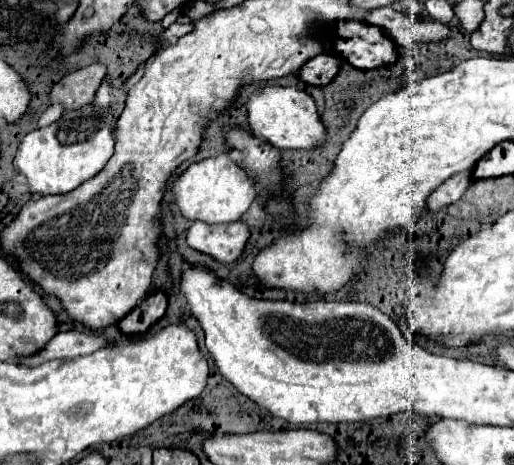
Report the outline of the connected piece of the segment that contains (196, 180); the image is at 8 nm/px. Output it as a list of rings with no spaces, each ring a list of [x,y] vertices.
[[[220,154],[214,158],[206,158],[190,164],[172,184],[174,202],[180,208],[182,216],[188,220],[200,220],[206,224],[222,224],[236,222],[250,208],[254,200],[254,188],[248,174],[228,158],[228,154]]]

